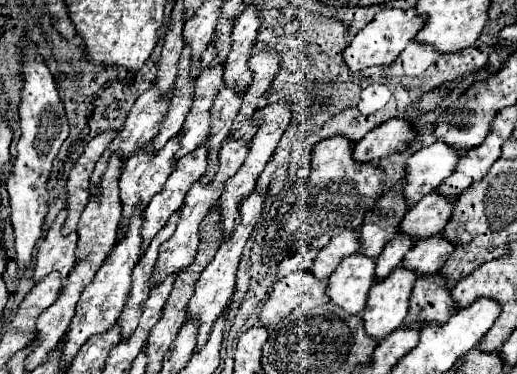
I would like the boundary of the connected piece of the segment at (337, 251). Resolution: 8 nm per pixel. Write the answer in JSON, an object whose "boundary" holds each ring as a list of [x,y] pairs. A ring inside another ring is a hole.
{"boundary":[[[351,231],[351,233],[341,233],[339,237],[333,237],[315,257],[311,271],[313,275],[317,275],[319,279],[329,279],[329,275],[337,269],[337,265],[351,253],[355,253],[361,245],[359,239],[359,231]]]}

